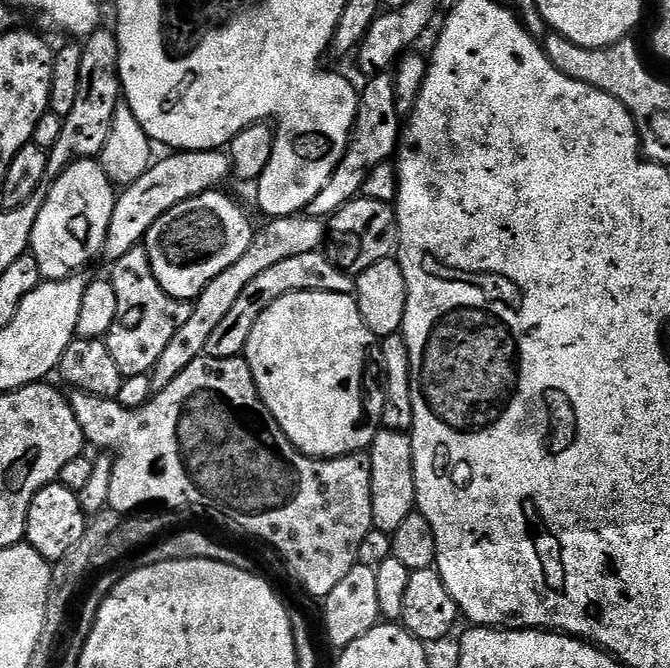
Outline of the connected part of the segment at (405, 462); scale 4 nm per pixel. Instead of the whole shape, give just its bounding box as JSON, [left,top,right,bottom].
[366,427,417,534]

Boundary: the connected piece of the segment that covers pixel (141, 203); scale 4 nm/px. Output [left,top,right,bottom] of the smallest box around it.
[103,150,230,262]

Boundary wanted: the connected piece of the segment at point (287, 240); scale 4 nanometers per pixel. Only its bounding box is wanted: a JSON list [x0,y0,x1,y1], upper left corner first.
[150,214,326,390]

